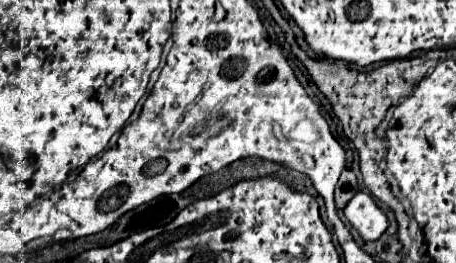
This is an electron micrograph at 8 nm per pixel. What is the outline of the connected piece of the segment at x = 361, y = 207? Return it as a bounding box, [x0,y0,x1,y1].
[345,192,389,240]

